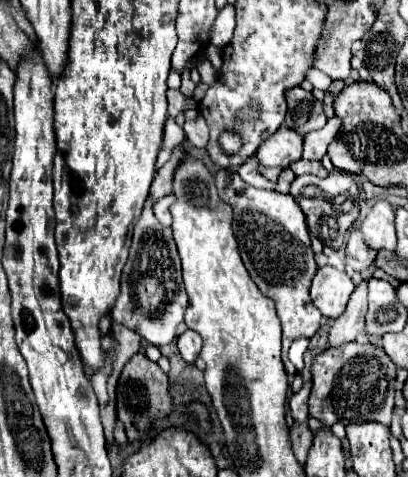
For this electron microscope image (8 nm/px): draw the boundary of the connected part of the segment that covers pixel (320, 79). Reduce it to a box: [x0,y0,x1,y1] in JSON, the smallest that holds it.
[307,68,331,90]

